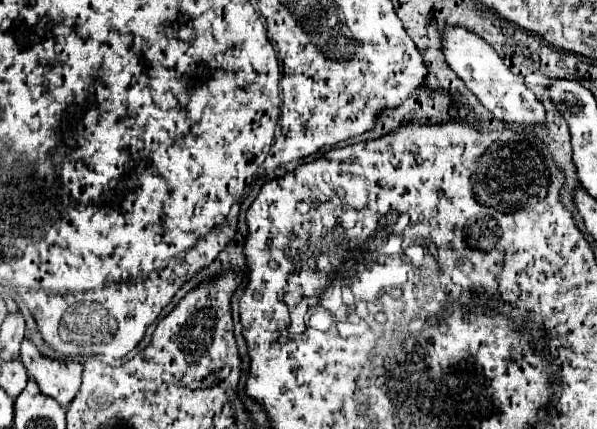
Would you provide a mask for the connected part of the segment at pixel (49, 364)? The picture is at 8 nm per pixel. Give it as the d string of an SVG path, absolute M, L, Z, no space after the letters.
M30 339L22 341L20 359L28 369L28 375L36 379L42 393L56 399L64 409L76 397L82 383L82 363L76 359L68 359L68 363L60 359L50 359L42 355Z

